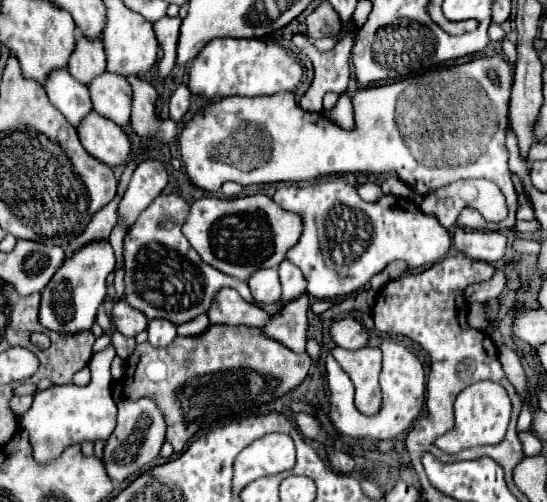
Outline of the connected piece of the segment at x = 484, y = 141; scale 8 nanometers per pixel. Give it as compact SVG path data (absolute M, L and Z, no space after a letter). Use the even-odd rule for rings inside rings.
M479 57L479 59L473 59L469 63L461 63L461 65L451 65L451 67L441 67L437 71L431 71L431 73L425 73L425 75L419 75L419 77L413 77L413 79L401 79L401 81L395 81L391 85L379 85L379 87L367 87L367 89L359 89L353 97L353 111L355 111L355 129L353 131L343 131L341 127L337 127L335 123L329 123L329 119L325 119L321 113L307 113L303 111L295 99L293 99L293 93L277 93L273 97L223 97L219 101L211 101L203 107L203 113L197 111L193 115L193 119L181 129L181 135L179 135L179 147L181 147L181 159L187 167L187 177L189 181L203 189L203 191L209 191L209 193L217 193L223 183L227 181L235 181L235 183L241 183L241 185L259 185L259 183L299 183L299 181L311 181L319 175L331 175L331 173L383 173L383 175L397 175L403 183L407 183L417 195L425 195L427 191L437 191L453 181L459 181L459 179L471 179L471 177L477 177L477 179L489 179L493 181L505 195L507 199L507 217L499 223L489 223L483 219L483 215L477 211L477 209L463 209L459 213L459 221L457 221L457 227L461 229L511 229L513 223L515 223L515 211L517 211L517 193L513 189L513 181L511 181L511 171L508 167L508 152L505 147L505 125L507 125L507 111L509 111L509 97L511 97L511 69L509 69L509 63L503 61L503 57ZM489 71L495 71L497 75L497 81L499 85L495 85L495 81L489 77Z

